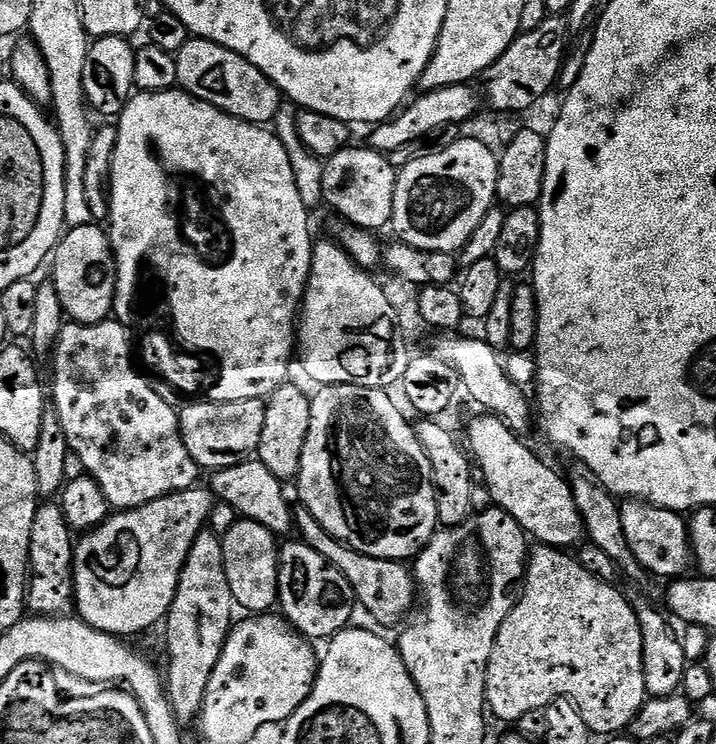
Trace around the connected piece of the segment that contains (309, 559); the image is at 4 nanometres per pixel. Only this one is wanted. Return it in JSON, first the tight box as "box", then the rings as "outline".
{"box":[278,542,358,642],"outline":[[[303,542],[280,544],[280,569],[278,570],[279,611],[285,620],[309,641],[321,642],[336,636],[353,623],[352,615],[358,612],[356,595],[338,570],[318,550]]]}

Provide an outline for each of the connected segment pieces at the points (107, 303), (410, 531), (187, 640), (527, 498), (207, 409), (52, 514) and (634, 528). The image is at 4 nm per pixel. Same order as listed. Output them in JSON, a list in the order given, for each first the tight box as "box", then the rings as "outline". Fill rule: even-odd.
[{"box":[50,223,116,324],"outline":[[[99,223],[68,228],[56,245],[50,268],[51,264],[50,283],[56,287],[65,313],[75,323],[100,324],[113,315],[116,303],[116,256],[112,252],[109,233]]]},{"box":[300,384,438,562],"outline":[[[330,384],[319,389],[317,396],[311,397],[312,409],[310,410],[310,430],[306,434],[306,446],[302,446],[302,462],[300,463],[300,496],[303,507],[318,518],[320,525],[330,533],[335,540],[348,544],[367,556],[386,558],[401,562],[411,561],[420,555],[425,544],[436,535],[438,531],[438,506],[436,505],[436,491],[432,485],[432,471],[430,462],[422,450],[416,437],[415,427],[400,413],[400,408],[388,397],[389,393],[383,388],[367,388],[366,386]]]},{"box":[166,530,234,726],"outline":[[[203,530],[194,539],[186,558],[173,604],[166,617],[168,624],[168,676],[166,672],[166,691],[168,705],[181,725],[188,726],[195,721],[202,710],[202,698],[206,698],[206,686],[210,684],[210,674],[218,666],[218,658],[231,630],[234,617],[234,601],[230,594],[230,582],[226,582],[226,562],[224,561],[224,541],[211,530]]]},{"box":[467,414,585,549],"outline":[[[480,414],[468,428],[467,447],[474,457],[479,475],[480,472],[484,475],[484,484],[492,495],[491,503],[506,514],[510,514],[510,518],[517,520],[533,541],[548,544],[551,548],[571,549],[571,544],[579,545],[585,539],[584,523],[578,514],[578,506],[574,506],[572,485],[565,477],[563,480],[542,457],[535,456],[524,443],[525,441],[516,436],[499,417],[491,414]]]},{"box":[179,401,266,470],"outline":[[[265,401],[203,403],[179,409],[180,433],[186,450],[190,450],[190,458],[204,470],[232,467],[249,459],[260,447],[262,422],[266,422]]]},{"box":[26,502,76,616],"outline":[[[44,502],[34,514],[34,527],[30,529],[30,554],[28,555],[28,587],[26,608],[38,616],[72,616],[76,597],[72,595],[72,554],[74,533],[62,514],[59,503]]]},{"box":[620,499,693,578],"outline":[[[625,499],[620,504],[622,514],[622,531],[626,534],[626,542],[630,550],[634,550],[634,558],[643,566],[645,573],[667,578],[680,578],[689,567],[693,567],[692,546],[688,534],[685,517],[678,512],[671,512],[648,504],[644,500]]]}]

